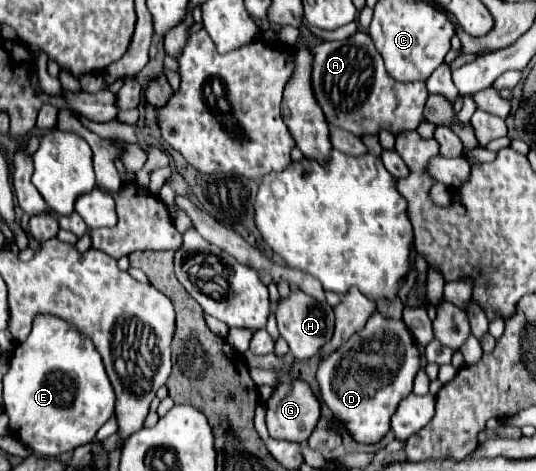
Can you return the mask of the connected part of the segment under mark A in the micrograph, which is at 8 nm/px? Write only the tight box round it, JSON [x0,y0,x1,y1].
[310,31,428,137]

